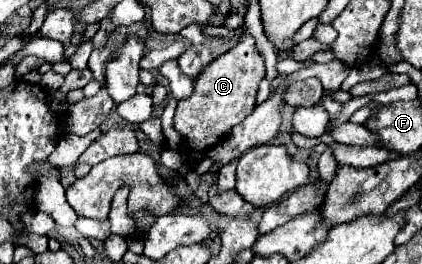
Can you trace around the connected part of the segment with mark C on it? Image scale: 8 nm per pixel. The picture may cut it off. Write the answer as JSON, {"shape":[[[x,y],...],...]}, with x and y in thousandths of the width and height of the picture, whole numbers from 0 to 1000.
{"shape":[[[576,140],[552,186],[543,186],[538,201],[519,208],[514,223],[505,223],[462,299],[457,314],[457,352],[448,375],[424,375],[419,390],[419,420],[410,443],[410,481],[419,489],[419,504],[429,511],[429,527],[438,534],[438,557],[448,580],[457,580],[457,610],[476,602],[476,580],[486,580],[491,564],[509,557],[562,466],[571,466],[585,436],[595,436],[595,420],[604,413],[604,367],[609,367],[609,330],[614,307],[628,292],[628,239],[623,216],[609,201],[604,186],[604,148],[600,140]]]}

